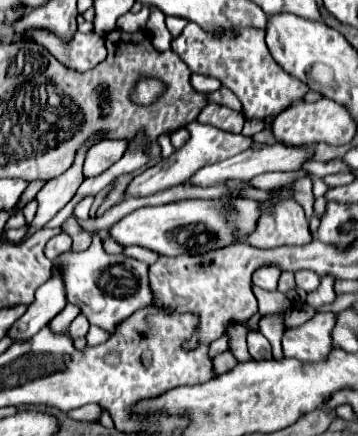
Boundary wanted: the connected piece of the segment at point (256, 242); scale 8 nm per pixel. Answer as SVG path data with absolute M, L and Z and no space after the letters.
M264 201L264 205L272 205L274 209L268 209L268 213L260 217L256 233L252 233L244 243L268 249L280 245L306 245L314 241L300 205L294 201Z

